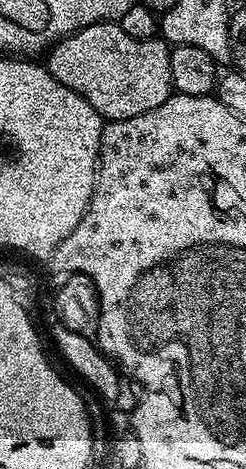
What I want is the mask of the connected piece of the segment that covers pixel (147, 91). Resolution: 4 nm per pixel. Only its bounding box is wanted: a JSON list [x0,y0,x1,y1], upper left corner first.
[47,22,175,121]

